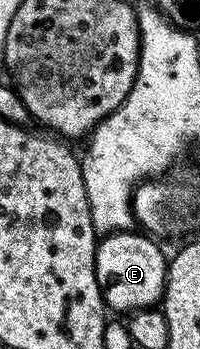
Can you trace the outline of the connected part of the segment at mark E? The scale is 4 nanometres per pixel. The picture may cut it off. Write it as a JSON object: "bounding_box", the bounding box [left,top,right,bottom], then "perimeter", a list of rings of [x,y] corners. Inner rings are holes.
{"bounding_box":[96,231,168,315],"perimeter":[[[142,231],[108,233],[99,240],[96,251],[96,283],[100,287],[107,310],[114,312],[115,309],[116,312],[122,313],[118,315],[129,315],[135,309],[148,309],[161,302],[162,294],[166,291],[168,257],[167,254],[162,254],[161,247],[153,240],[157,241]]]}

